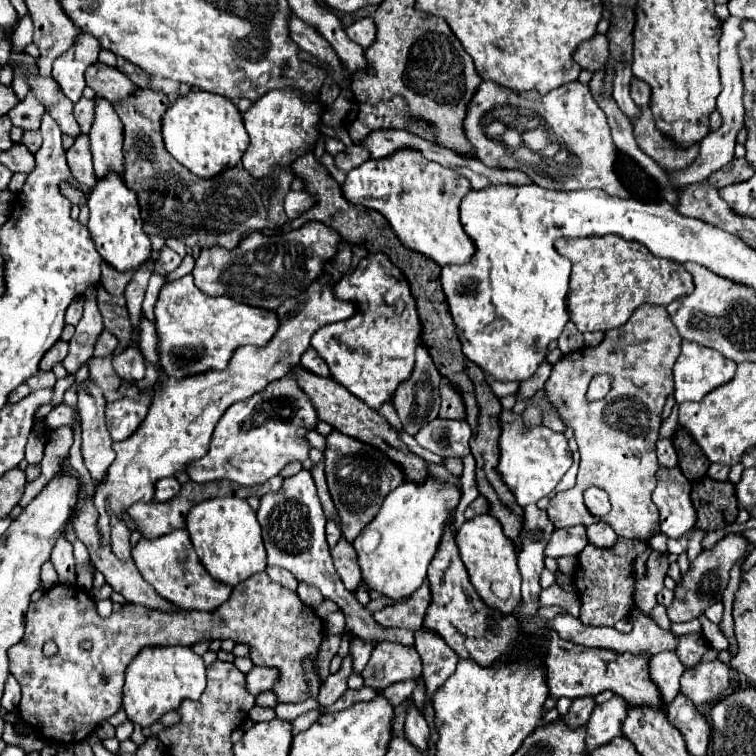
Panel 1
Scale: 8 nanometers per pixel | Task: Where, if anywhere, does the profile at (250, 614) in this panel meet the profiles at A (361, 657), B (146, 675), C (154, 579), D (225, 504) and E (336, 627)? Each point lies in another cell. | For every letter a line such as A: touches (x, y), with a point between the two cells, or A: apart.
A: apart
B: touches (137, 654)
C: touches (207, 610)
D: touches (248, 577)
E: touches (323, 626)

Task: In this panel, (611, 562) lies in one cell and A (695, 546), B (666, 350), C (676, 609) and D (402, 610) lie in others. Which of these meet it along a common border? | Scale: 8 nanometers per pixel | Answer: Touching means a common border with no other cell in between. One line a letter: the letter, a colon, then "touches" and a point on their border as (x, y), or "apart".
A: apart
B: touches (633, 538)
C: apart
D: apart

